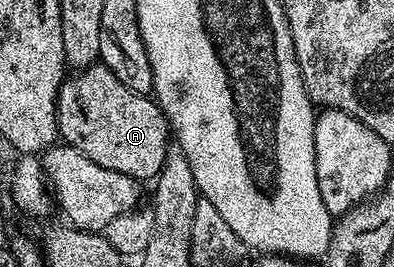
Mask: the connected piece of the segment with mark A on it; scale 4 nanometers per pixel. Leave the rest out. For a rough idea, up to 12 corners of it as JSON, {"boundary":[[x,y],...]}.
{"boundary":[[102,65],[64,78],[59,134],[101,169],[154,180],[158,103]]}

